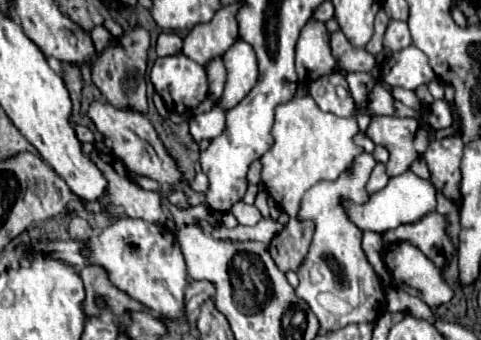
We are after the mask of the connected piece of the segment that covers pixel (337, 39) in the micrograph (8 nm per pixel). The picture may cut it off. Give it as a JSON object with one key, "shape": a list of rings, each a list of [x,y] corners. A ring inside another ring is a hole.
{"shape":[[[338,30],[330,38],[332,54],[338,62],[338,66],[344,72],[368,72],[376,66],[376,58],[368,54],[364,48],[356,48],[348,42],[348,38]]]}

